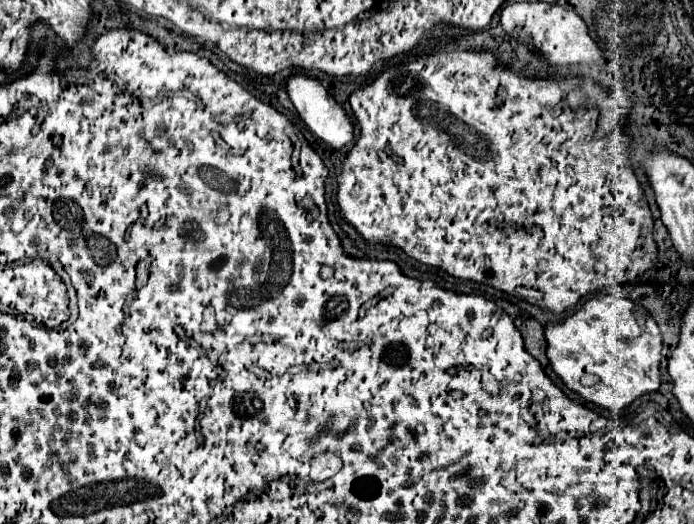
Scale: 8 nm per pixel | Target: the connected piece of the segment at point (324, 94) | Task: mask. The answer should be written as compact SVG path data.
M294 75L294 77L288 79L286 87L288 87L288 95L290 95L294 107L298 109L302 121L308 125L308 129L316 137L320 137L322 141L326 141L334 149L342 149L344 145L348 145L354 139L354 121L352 121L352 117L318 81L310 79L310 77L304 77L304 75Z

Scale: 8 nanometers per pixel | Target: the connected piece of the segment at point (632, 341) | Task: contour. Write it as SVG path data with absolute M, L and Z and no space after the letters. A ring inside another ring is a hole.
M598 293L590 297L574 315L566 317L556 325L546 325L544 329L548 349L546 355L554 373L566 383L568 389L576 391L582 399L596 403L613 415L620 415L626 405L630 405L636 397L656 391L660 387L658 365L662 359L662 335L654 319L648 319L640 325L634 313L634 301L620 295Z

